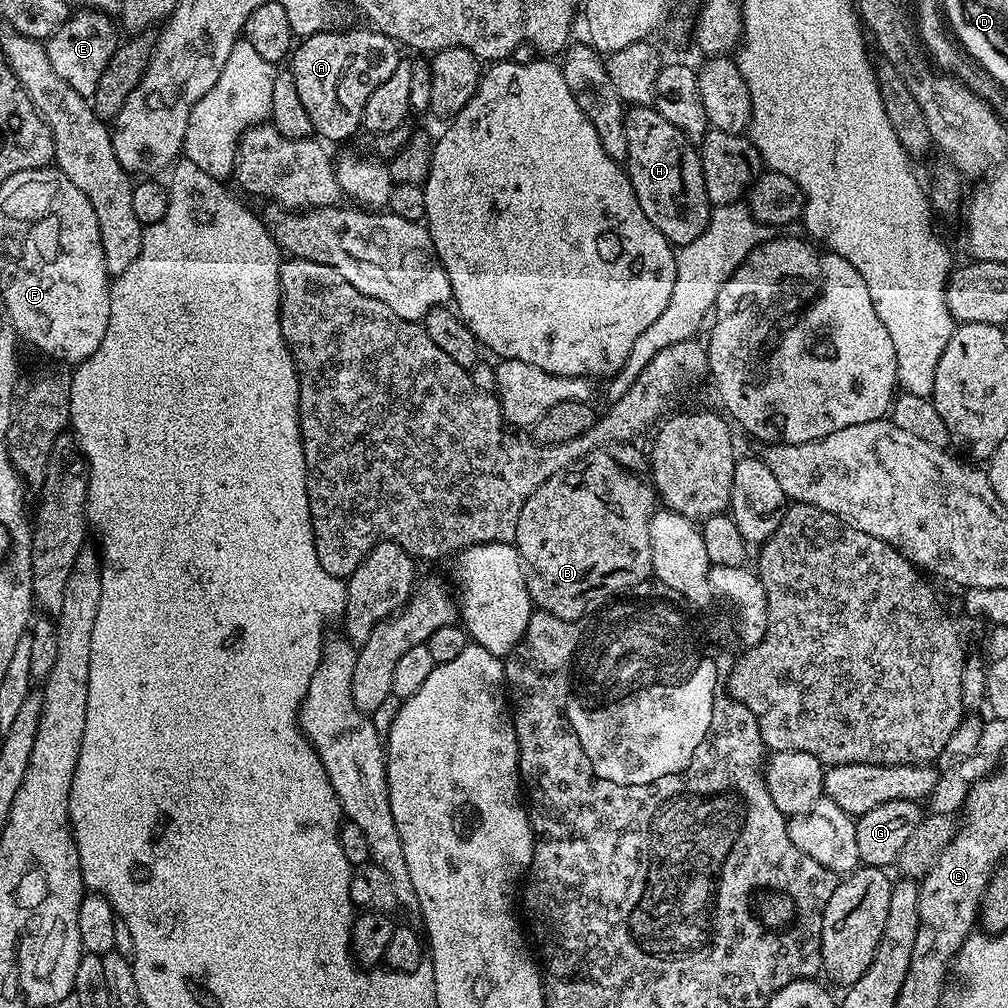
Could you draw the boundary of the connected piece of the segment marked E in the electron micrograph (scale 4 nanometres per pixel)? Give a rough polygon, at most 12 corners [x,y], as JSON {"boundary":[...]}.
{"boundary":[[92,6],[46,41],[62,82],[95,97],[117,25]]}

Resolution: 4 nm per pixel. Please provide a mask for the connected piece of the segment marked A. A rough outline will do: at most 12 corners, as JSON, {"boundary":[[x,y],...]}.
{"boundary":[[375,30],[315,32],[290,56],[325,141],[361,131],[402,58]]}

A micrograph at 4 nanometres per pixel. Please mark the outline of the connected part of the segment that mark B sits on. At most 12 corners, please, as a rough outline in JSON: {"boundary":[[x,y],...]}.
{"boundary":[[635,443],[546,478],[514,547],[539,611],[579,620],[653,575]]}

